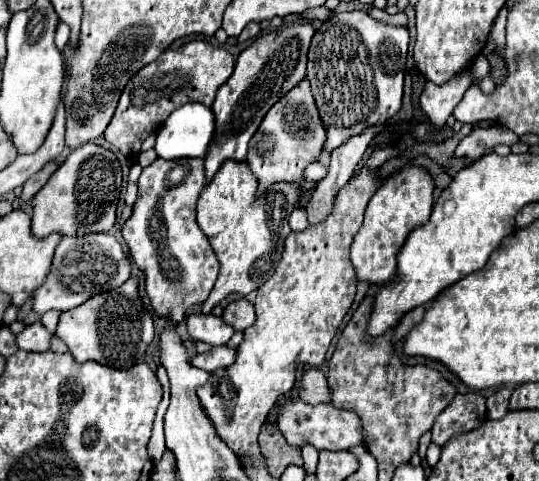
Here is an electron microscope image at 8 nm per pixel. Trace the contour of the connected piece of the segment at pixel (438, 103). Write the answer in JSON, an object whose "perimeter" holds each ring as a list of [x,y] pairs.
{"perimeter":[[[468,69],[444,85],[434,85],[426,81],[424,91],[420,95],[420,105],[436,127],[442,127],[446,123],[446,119],[450,117],[454,107],[460,103],[460,99],[464,97],[464,91],[470,85],[472,85],[472,79]]]}

